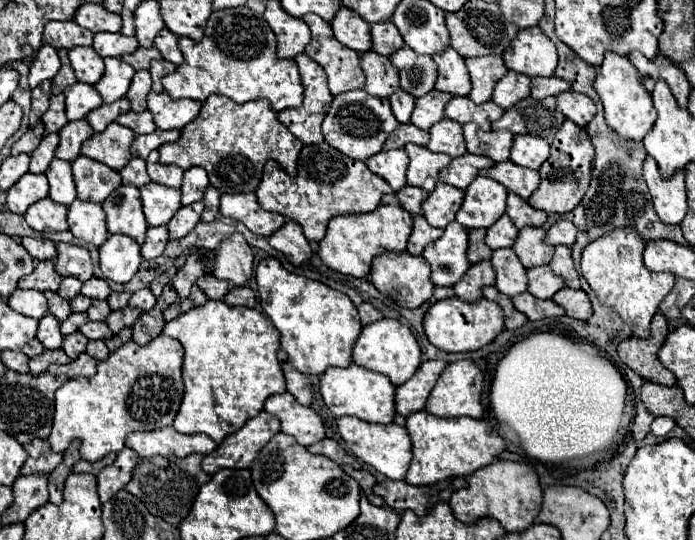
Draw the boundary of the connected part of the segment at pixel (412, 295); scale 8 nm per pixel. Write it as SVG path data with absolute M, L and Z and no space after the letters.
M408 252L404 254L382 254L372 262L372 272L370 272L370 282L376 286L378 292L386 296L394 296L394 300L404 306L404 308L418 308L426 300L430 300L434 292L434 284L430 280L430 264L422 256L412 256Z

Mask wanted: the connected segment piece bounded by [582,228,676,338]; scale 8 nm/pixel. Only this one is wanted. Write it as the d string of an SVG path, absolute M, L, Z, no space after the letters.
M624 228L596 238L582 250L582 276L596 292L600 302L612 306L638 338L648 338L650 320L676 280L676 276L670 272L652 272L644 266L644 246L646 242L642 242L634 228Z

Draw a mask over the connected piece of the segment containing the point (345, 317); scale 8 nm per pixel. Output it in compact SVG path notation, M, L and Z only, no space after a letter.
M264 258L256 266L256 284L264 314L280 332L280 346L302 374L320 376L330 366L352 364L352 348L362 330L358 310L352 300L316 280L288 272L276 258Z

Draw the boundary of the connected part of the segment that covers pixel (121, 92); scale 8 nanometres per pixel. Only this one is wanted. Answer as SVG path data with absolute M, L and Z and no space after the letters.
M106 58L104 64L106 64L104 76L94 84L94 88L98 90L106 104L112 104L126 96L130 80L136 70L120 58Z

